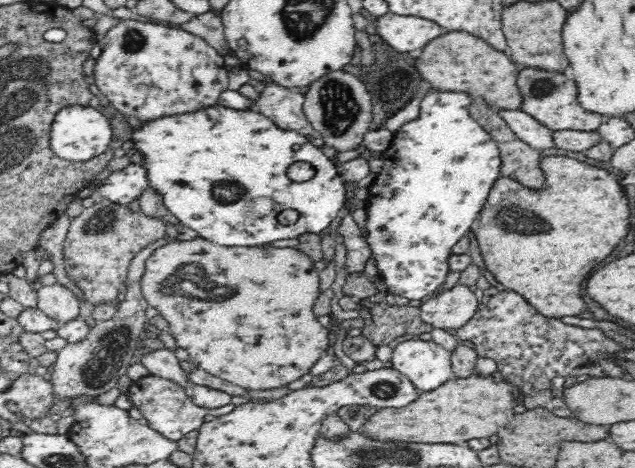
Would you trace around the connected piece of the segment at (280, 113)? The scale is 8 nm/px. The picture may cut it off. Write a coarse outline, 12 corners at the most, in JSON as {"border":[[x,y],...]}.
{"border":[[277,83],[260,86],[256,110],[322,148],[303,112],[305,97]]}

